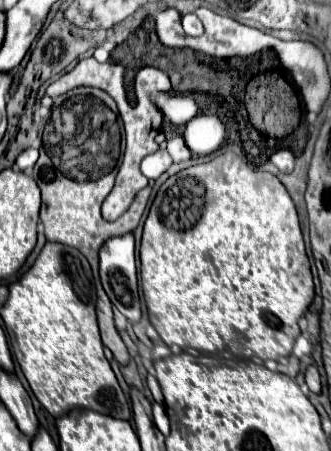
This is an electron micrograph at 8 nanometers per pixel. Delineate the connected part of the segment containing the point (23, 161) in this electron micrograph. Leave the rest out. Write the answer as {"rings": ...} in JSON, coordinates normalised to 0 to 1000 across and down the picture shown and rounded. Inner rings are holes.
{"rings":[[[82,328],[82,333],[69,333],[69,337],[57,341],[57,350],[51,350],[51,368],[57,368],[63,377],[100,373],[106,359],[112,359],[112,350],[118,350],[118,337],[112,337],[106,328]]]}

